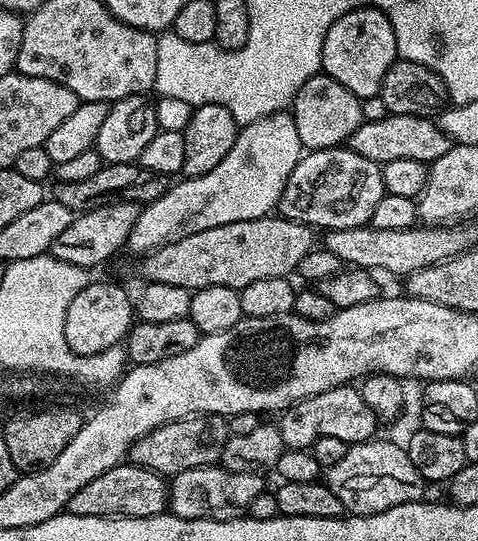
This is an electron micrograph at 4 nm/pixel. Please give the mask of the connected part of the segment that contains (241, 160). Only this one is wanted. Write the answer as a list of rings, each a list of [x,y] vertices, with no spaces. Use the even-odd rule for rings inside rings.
[[[290,113],[270,114],[267,118],[246,123],[225,160],[221,160],[213,172],[196,178],[184,177],[176,186],[175,183],[168,185],[161,197],[140,209],[127,237],[126,249],[146,256],[165,244],[173,244],[173,240],[185,240],[185,236],[193,236],[193,232],[205,232],[205,228],[221,228],[221,224],[268,217],[278,207],[287,178],[300,157],[297,128]]]

